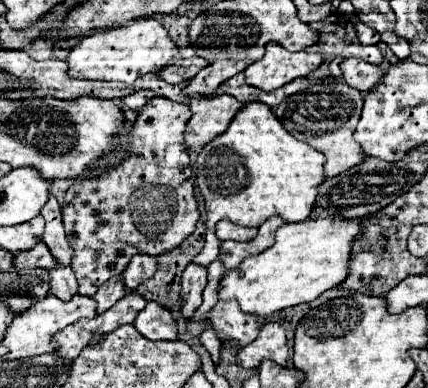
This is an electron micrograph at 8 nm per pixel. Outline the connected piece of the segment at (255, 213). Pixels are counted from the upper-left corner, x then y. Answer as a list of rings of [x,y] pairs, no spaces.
[[[248,103],[228,131],[218,135],[196,159],[196,185],[208,207],[206,243],[194,263],[208,267],[216,255],[220,241],[212,241],[214,225],[228,217],[236,225],[260,227],[266,219],[278,215],[286,223],[306,221],[316,205],[318,187],[324,183],[324,155],[308,143],[294,139],[264,103]]]

